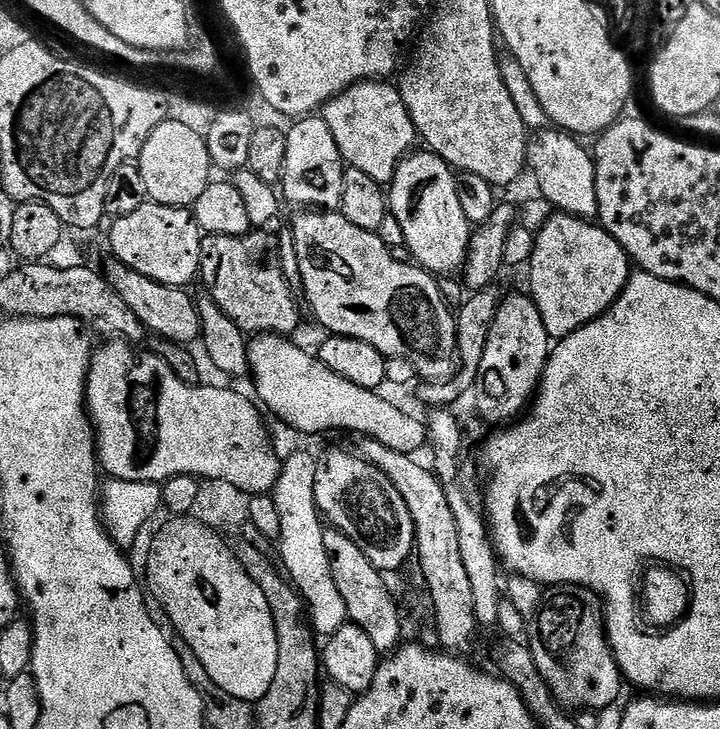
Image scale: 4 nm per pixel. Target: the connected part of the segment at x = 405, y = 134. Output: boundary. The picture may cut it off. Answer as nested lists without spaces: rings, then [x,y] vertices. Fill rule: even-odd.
[[[364,80],[355,84],[325,104],[322,115],[326,126],[330,126],[330,134],[334,134],[334,142],[338,142],[338,150],[344,155],[345,165],[370,174],[374,182],[385,186],[391,185],[398,166],[418,144],[416,127],[406,110],[406,102],[402,102],[400,89],[393,85],[391,88],[388,82]]]

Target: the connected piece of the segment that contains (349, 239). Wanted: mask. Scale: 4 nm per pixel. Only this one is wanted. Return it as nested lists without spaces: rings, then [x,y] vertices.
[[[304,210],[296,221],[290,224],[292,233],[294,234],[294,246],[298,254],[298,266],[302,270],[302,296],[308,299],[308,304],[312,307],[312,312],[316,315],[316,320],[325,328],[325,333],[334,336],[345,336],[346,338],[358,338],[358,342],[370,342],[370,346],[374,346],[374,350],[378,350],[385,356],[393,356],[394,358],[406,358],[410,362],[414,362],[417,373],[425,381],[435,382],[437,380],[450,380],[456,375],[458,367],[458,345],[456,343],[456,318],[457,313],[448,309],[448,300],[444,297],[442,289],[436,285],[437,277],[428,269],[417,266],[415,263],[409,262],[407,259],[399,260],[397,253],[391,248],[387,248],[382,242],[382,238],[375,232],[367,232],[366,230],[358,230],[358,226],[354,226],[354,222],[346,222],[346,218],[341,216],[336,210]]]

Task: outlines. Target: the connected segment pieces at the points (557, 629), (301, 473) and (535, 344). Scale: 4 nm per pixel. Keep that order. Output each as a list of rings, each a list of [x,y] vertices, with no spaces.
[[[577,584],[559,585],[552,605],[541,607],[531,621],[532,633],[526,637],[534,662],[552,691],[557,704],[565,709],[599,710],[611,708],[620,696],[620,667],[608,645],[601,597]]]
[[[294,452],[283,459],[280,476],[272,495],[282,525],[278,550],[280,547],[283,569],[306,603],[313,631],[320,636],[329,636],[347,623],[348,614],[346,604],[334,581],[330,560],[324,547],[323,532],[326,528],[314,498],[316,478],[317,457],[308,452]]]
[[[505,295],[501,299],[476,375],[476,408],[482,419],[496,424],[492,426],[504,426],[515,421],[531,405],[548,365],[550,337],[542,322],[542,314],[538,314],[538,306],[531,295],[523,295]]]

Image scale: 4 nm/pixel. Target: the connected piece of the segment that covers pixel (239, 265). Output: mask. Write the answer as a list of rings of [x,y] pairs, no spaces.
[[[253,230],[247,236],[209,236],[205,235],[200,241],[200,274],[204,280],[207,295],[242,331],[246,334],[292,334],[300,324],[300,308],[296,305],[297,293],[286,282],[286,274],[266,272],[260,266],[266,260],[280,258],[276,236],[268,230]]]

